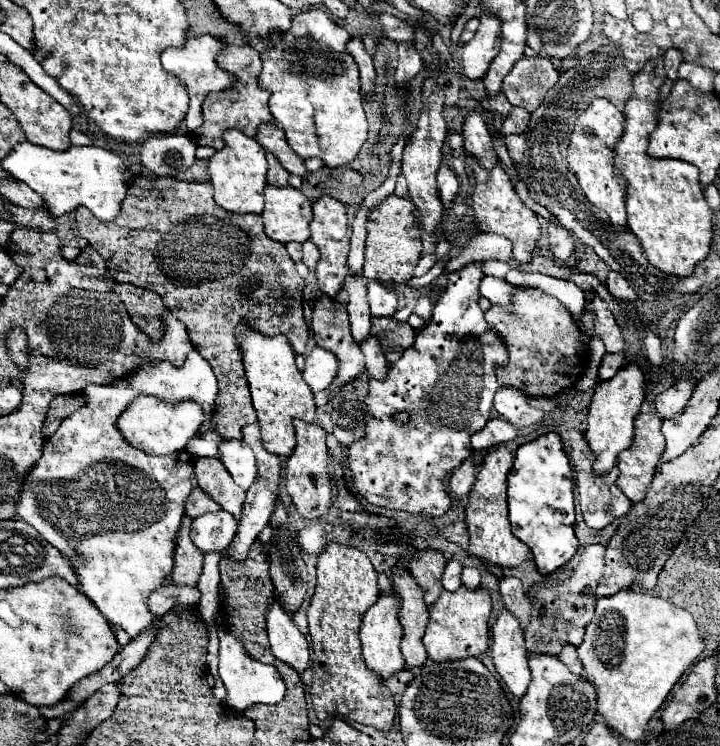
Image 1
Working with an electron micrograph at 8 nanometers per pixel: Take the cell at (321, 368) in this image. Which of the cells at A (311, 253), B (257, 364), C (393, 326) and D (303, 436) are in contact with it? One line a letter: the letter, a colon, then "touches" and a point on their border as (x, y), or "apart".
A: apart
B: touches (306, 382)
C: apart
D: apart

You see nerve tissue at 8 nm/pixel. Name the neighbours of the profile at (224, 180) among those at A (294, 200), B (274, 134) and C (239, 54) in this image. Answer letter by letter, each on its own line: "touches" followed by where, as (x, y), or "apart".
A: touches (263, 199)
B: touches (260, 143)
C: touches (237, 130)

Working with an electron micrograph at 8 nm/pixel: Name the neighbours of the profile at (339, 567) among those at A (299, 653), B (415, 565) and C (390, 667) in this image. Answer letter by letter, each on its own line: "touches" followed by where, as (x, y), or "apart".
A: touches (309, 656)
B: apart
C: touches (361, 643)

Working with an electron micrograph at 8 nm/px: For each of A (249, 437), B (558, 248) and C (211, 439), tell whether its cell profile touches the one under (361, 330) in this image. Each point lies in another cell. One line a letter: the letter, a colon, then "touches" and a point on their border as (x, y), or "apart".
A: apart
B: apart
C: apart

